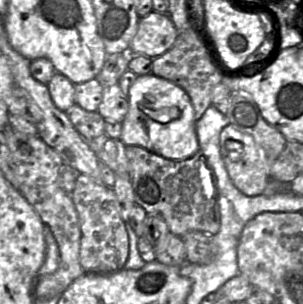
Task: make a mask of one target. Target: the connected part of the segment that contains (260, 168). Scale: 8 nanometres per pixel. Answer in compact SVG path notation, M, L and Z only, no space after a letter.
M231 123L220 133L220 151L235 187L247 196L264 193L270 179L265 156L253 137Z

